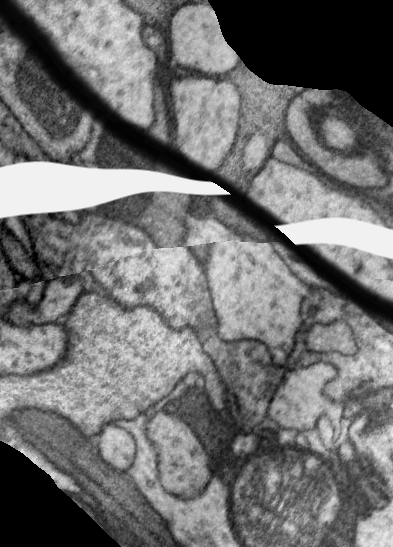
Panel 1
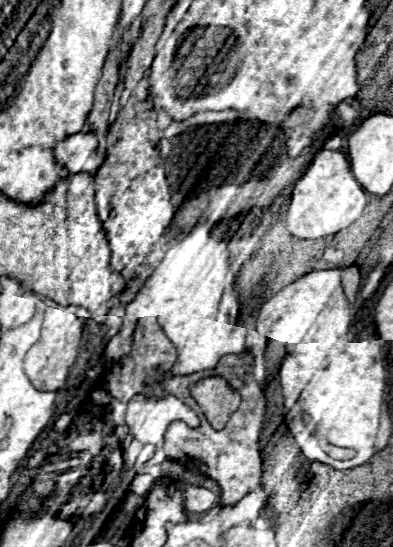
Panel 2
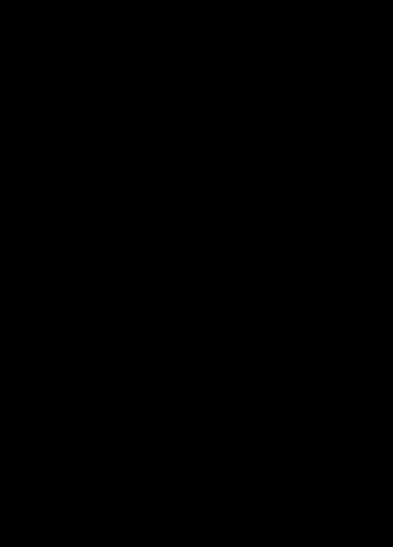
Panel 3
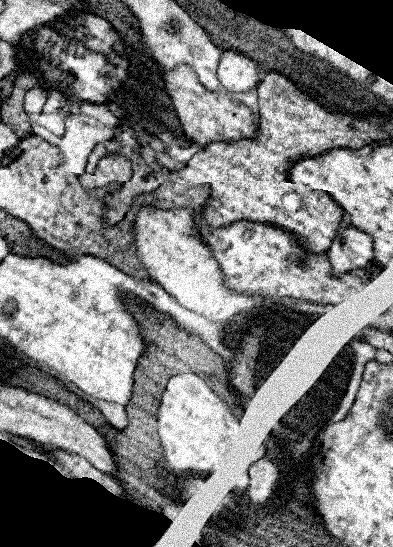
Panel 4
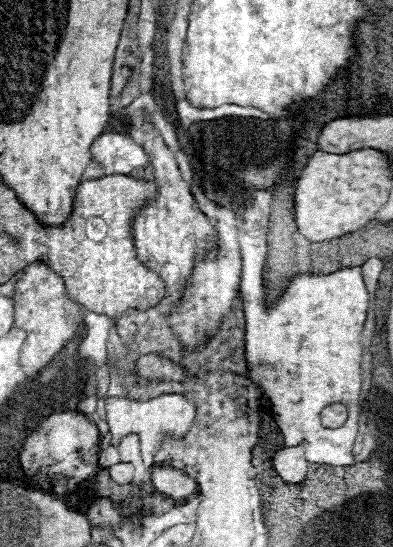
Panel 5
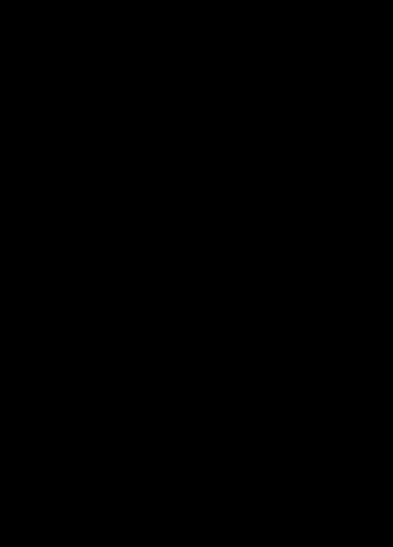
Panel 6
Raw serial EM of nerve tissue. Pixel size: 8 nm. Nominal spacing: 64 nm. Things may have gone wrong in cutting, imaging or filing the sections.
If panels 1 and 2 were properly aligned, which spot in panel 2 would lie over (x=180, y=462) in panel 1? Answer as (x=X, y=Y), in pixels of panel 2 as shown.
(x=49, y=358)

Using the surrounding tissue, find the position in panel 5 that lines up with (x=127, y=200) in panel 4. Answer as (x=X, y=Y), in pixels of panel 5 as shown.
(x=178, y=375)

